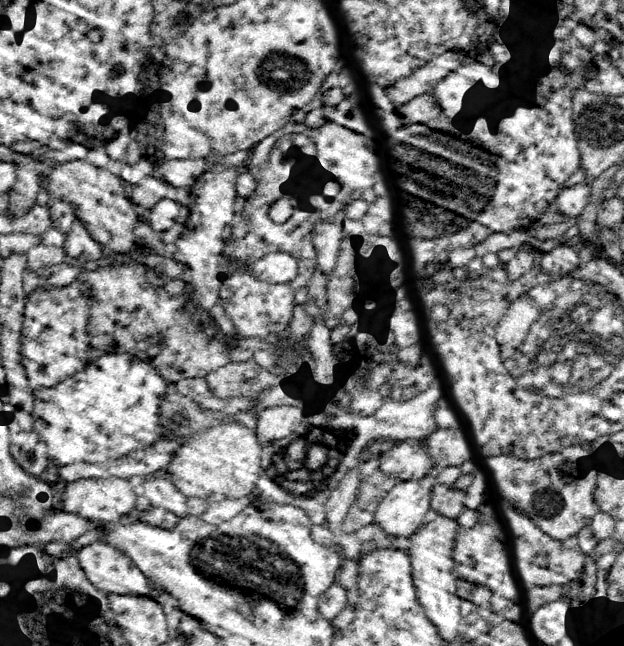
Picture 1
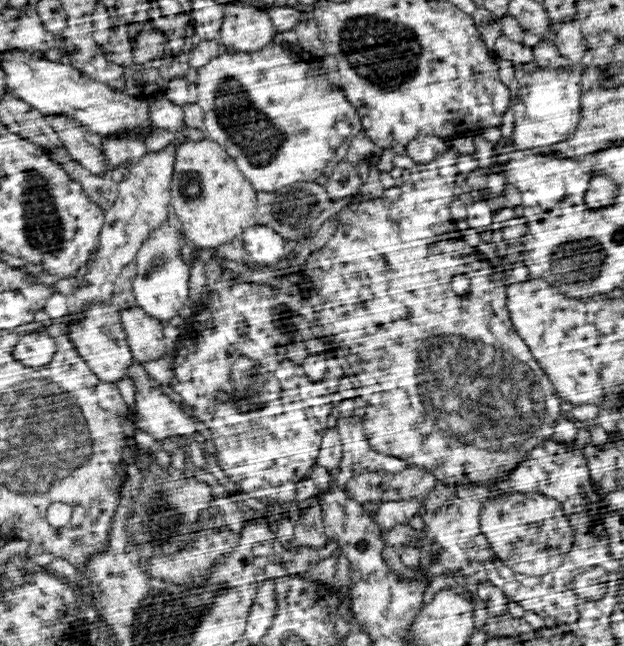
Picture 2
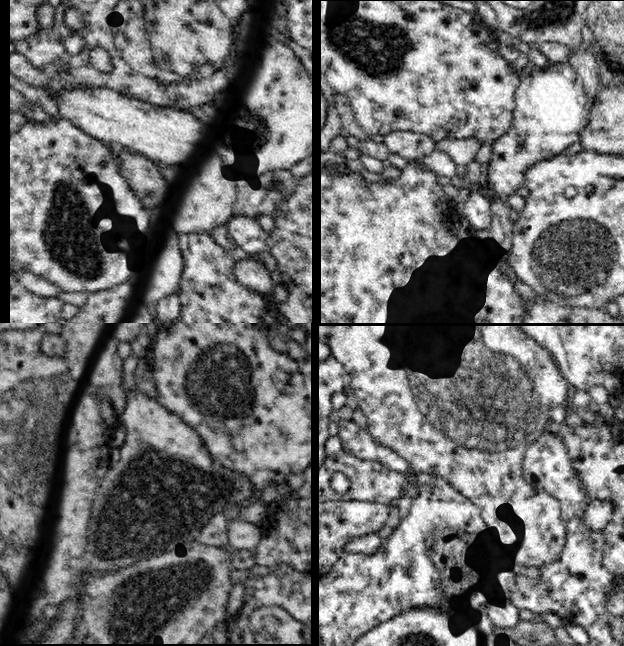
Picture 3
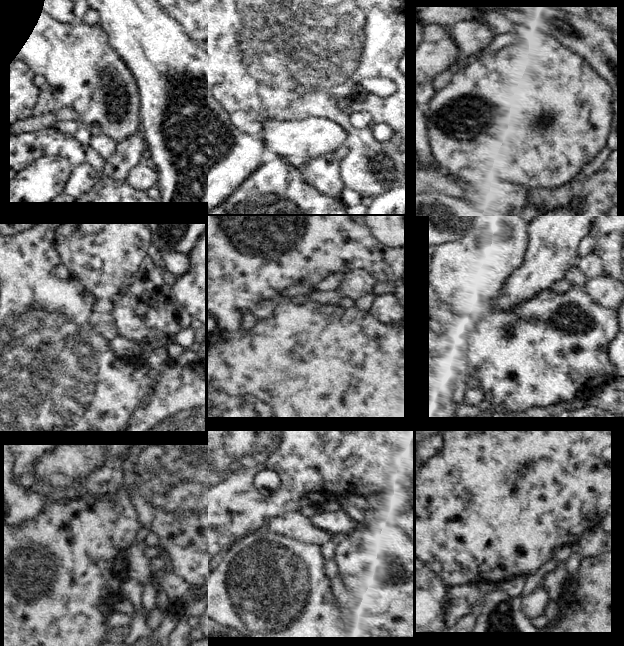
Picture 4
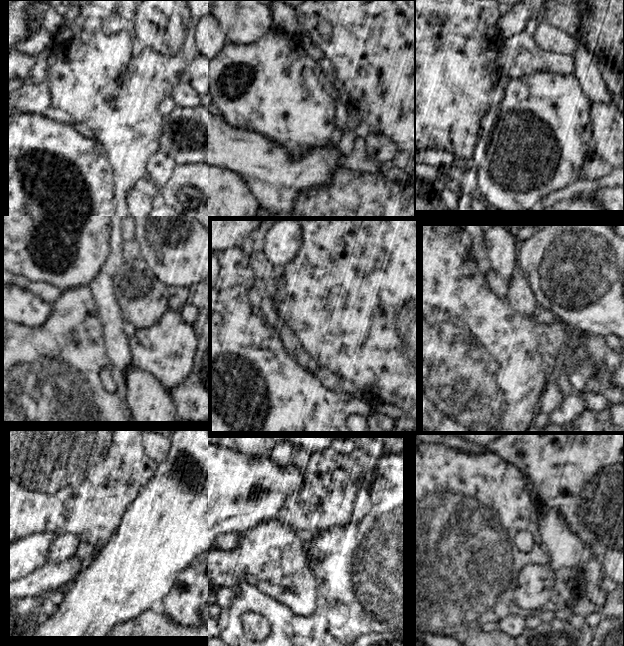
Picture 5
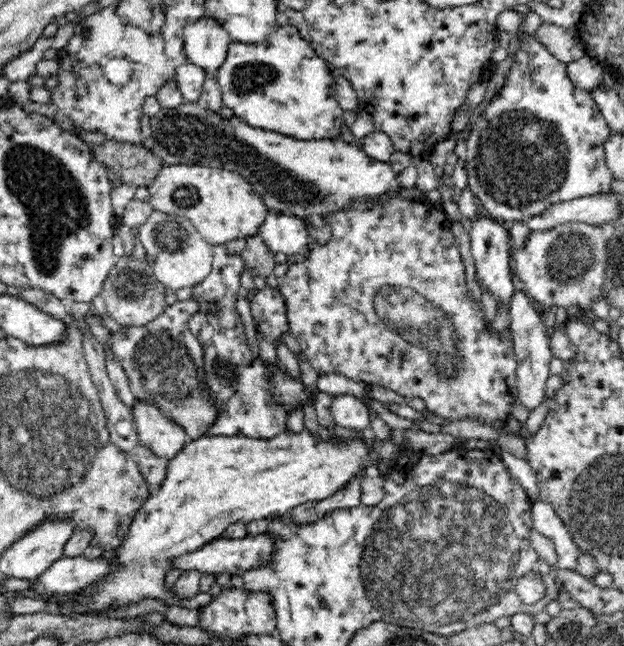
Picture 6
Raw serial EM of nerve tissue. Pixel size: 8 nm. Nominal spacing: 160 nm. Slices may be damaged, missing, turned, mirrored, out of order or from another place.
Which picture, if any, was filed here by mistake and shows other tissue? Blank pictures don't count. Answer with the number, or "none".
none

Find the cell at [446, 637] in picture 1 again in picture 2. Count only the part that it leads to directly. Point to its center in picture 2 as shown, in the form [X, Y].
[97, 332]

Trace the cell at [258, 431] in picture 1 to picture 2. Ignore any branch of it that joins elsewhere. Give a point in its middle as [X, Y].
[264, 246]

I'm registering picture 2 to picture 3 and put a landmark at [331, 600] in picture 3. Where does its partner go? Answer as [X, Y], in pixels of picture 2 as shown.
[332, 600]

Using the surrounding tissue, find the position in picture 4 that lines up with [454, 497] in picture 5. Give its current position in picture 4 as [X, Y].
[95, 407]

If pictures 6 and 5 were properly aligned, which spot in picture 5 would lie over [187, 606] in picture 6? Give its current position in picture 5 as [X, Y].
[196, 596]

